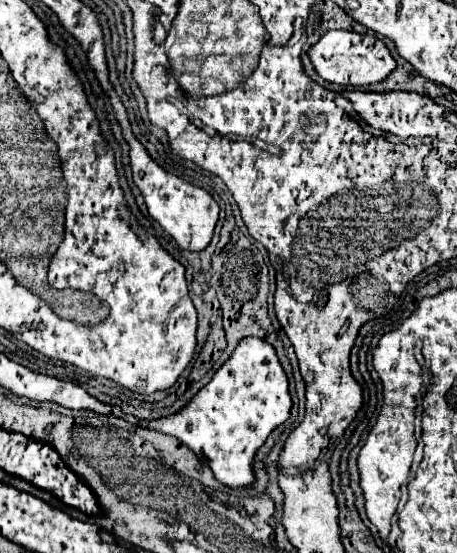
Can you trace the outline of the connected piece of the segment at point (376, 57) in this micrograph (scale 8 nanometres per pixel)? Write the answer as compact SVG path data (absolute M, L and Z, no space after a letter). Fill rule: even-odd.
M328 31L324 33L318 43L310 49L310 61L316 69L316 73L336 85L372 85L386 79L392 69L396 67L396 61L388 53L386 45L370 35L360 35L354 31Z

